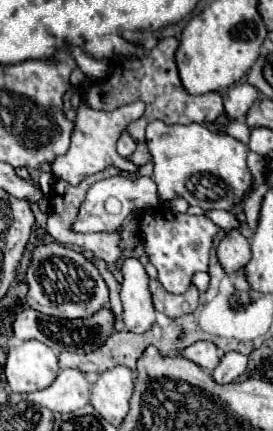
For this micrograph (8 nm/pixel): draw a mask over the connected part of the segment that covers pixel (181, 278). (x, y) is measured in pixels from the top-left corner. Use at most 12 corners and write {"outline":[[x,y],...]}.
{"outline":[[168,209],[138,215],[144,255],[168,293],[208,271],[220,227]]}

